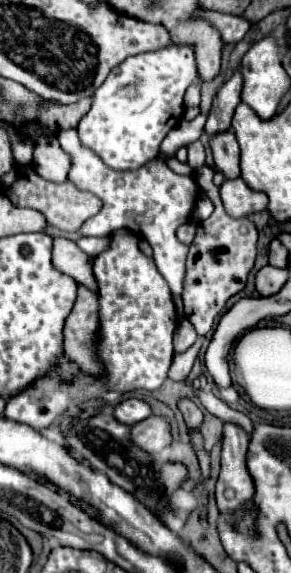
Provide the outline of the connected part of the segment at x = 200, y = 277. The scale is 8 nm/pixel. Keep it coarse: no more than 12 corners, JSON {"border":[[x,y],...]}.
{"border":[[196,170],[214,212],[186,258],[184,314],[206,336],[228,298],[242,292],[258,230],[230,218]]}

